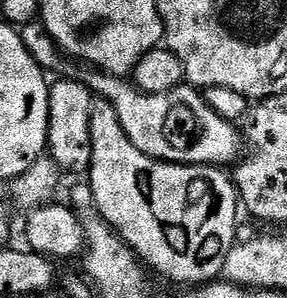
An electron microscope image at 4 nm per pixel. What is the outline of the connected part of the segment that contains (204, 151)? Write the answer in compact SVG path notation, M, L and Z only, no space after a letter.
M42 21L25 24L21 33L25 48L44 71L85 84L90 88L92 95L111 103L117 112L121 128L138 152L143 152L145 156L155 158L159 162L179 163L185 166L227 168L240 161L245 142L240 131L239 134L235 131L236 123L227 122L221 116L217 116L217 112L209 108L206 97L196 87L180 84L169 92L146 94L126 77L107 74L104 70L97 70L94 66L80 64L75 60L65 60Z

